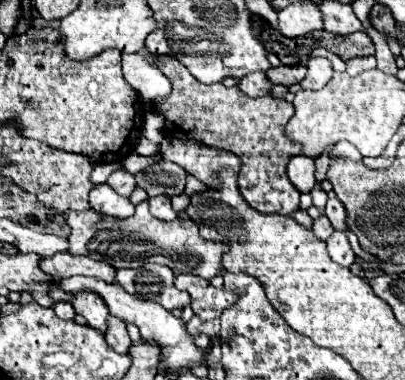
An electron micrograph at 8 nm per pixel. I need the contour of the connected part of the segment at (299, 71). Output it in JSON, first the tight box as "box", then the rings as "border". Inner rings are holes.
{"box":[267,66,305,86],"border":[[[277,66],[277,68],[269,68],[267,72],[267,78],[273,82],[273,84],[283,84],[283,86],[291,86],[291,84],[297,84],[299,80],[303,80],[305,76],[305,66]]]}

